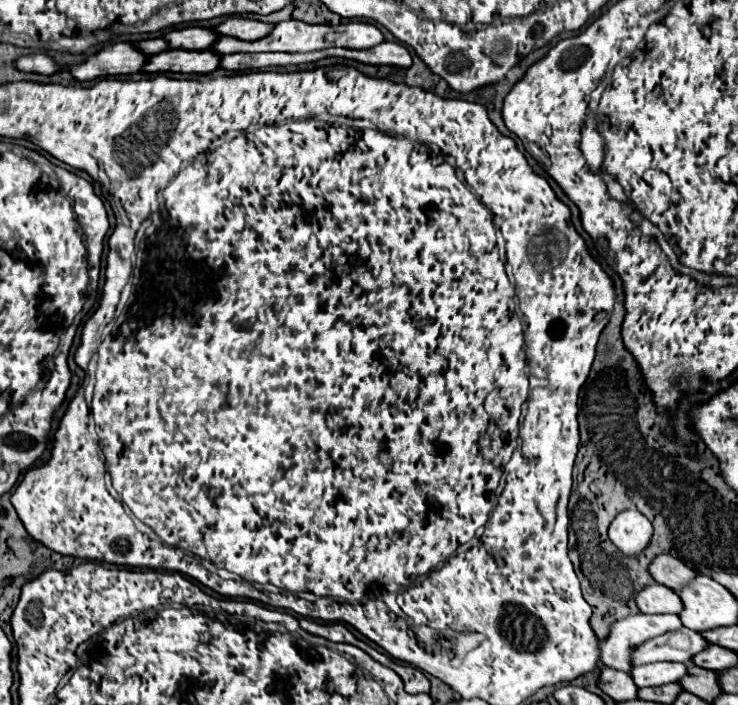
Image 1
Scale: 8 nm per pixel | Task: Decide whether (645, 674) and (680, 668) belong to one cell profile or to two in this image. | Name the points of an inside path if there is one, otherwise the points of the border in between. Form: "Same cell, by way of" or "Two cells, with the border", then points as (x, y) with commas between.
Same cell, by way of (662, 673)

